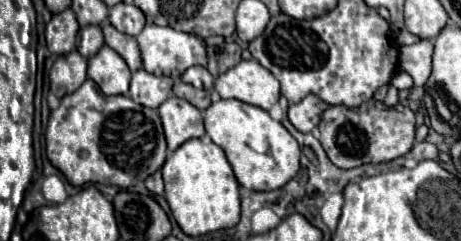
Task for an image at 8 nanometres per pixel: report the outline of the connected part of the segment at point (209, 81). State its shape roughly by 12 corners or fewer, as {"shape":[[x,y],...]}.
{"shape":[[191,66],[181,74],[195,88],[213,88],[205,66]]}

